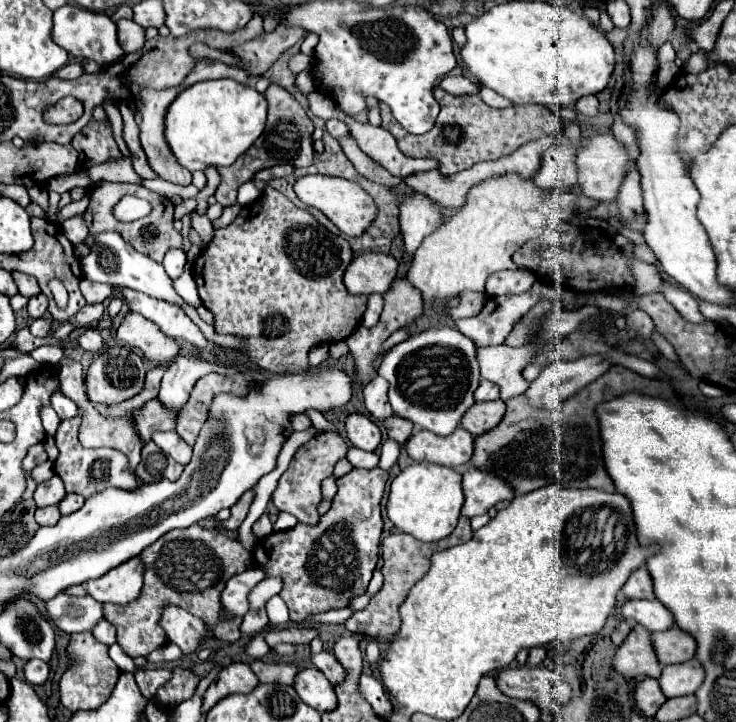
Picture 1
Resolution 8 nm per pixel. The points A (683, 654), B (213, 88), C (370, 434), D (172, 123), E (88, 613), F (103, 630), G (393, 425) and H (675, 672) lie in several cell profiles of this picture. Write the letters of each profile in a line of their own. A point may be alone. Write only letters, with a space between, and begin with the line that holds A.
A
B D
C
E
F
G
H

